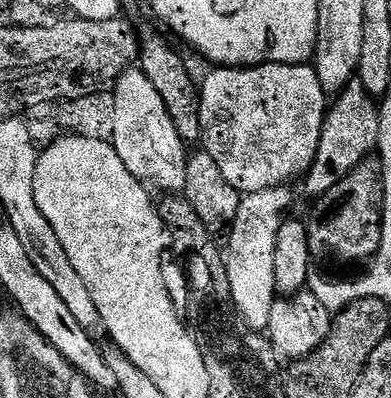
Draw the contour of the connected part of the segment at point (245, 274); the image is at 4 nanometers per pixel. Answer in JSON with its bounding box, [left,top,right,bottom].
[225,187,291,333]

